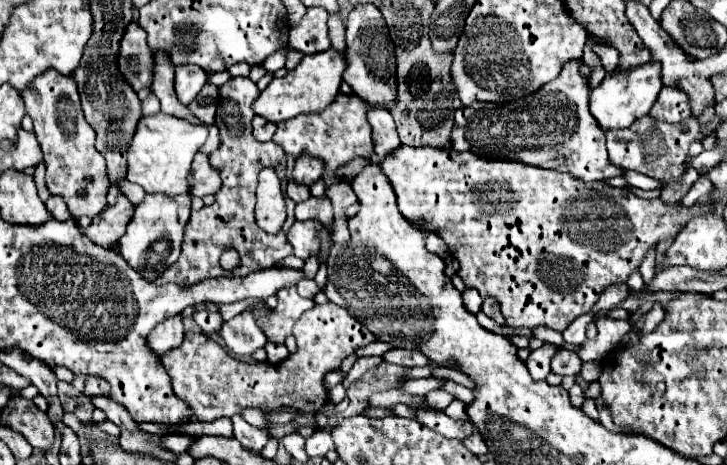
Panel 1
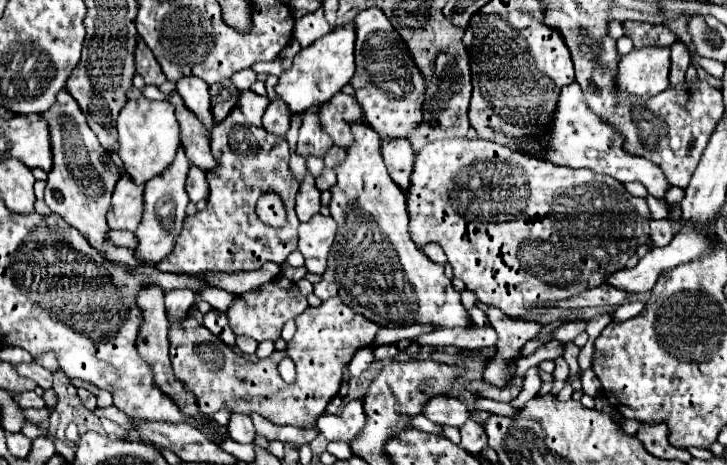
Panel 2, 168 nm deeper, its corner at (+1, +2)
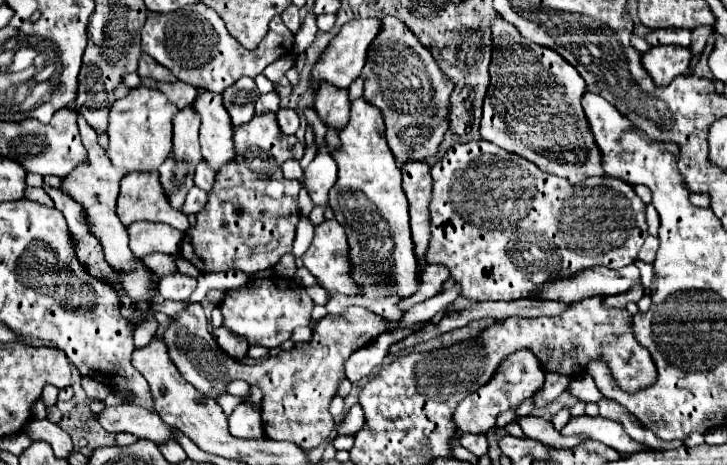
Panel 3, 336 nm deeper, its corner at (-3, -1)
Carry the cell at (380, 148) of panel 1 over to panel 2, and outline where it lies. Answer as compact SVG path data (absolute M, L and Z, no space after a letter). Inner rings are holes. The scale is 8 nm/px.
M407 140L383 142L381 150L383 150L383 160L389 168L393 182L401 190L407 190L409 188L409 176L413 172L413 164L415 164L415 150L411 148L411 144Z

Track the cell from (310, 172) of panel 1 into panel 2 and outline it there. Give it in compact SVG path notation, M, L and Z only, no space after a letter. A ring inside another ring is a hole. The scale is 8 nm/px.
M315 104L305 112L303 126L299 130L299 144L297 144L297 154L301 156L319 156L323 158L325 152L333 146L333 140L321 130L319 124L319 108L321 104Z

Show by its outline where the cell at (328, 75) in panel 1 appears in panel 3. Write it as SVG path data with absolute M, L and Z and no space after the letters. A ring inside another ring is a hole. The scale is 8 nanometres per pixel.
M353 19L349 23L345 23L341 27L341 31L331 39L331 43L325 47L325 51L321 53L321 57L317 59L317 63L311 69L309 81L311 87L315 83L331 83L339 89L347 89L361 73L363 65L365 65L365 55L367 55L367 47L371 45L371 41L375 39L375 35L379 33L381 23L379 19Z

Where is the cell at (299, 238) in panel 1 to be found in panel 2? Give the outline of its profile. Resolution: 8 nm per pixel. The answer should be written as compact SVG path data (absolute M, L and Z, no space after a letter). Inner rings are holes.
M315 214L309 222L299 224L299 252L305 258L305 268L313 274L323 274L331 244L335 240L335 220Z

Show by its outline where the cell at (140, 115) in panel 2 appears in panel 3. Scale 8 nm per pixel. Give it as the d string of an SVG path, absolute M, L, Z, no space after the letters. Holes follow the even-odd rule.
M135 87L125 99L117 99L109 113L107 155L115 167L125 171L155 171L169 157L173 147L173 115L179 109L157 89Z

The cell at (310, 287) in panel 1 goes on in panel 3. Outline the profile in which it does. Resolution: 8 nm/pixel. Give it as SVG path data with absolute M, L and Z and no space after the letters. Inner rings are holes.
M313 285L313 287L305 287L307 295L313 299L313 303L317 305L325 305L327 303L327 291L321 285Z

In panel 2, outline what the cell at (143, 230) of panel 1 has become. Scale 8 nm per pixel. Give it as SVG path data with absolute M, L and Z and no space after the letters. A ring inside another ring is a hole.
M179 148L177 156L169 164L169 168L165 168L165 172L161 172L161 176L155 176L145 184L145 212L143 212L143 220L141 220L139 228L135 230L135 236L139 238L139 246L135 252L139 258L147 260L147 264L151 264L151 266L159 264L173 250L177 232L181 232L185 208L189 204L189 198L185 192L185 178L187 178L189 168L191 168L191 164L185 158L183 148Z

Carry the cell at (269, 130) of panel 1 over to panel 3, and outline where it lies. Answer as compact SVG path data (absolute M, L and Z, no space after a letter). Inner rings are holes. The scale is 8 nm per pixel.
M279 109L277 113L277 123L285 135L295 135L299 129L299 115L295 109Z

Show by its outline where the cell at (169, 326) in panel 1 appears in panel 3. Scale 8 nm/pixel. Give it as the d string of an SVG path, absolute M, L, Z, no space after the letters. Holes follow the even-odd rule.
M183 273L177 275L167 275L159 281L159 293L163 299L171 299L171 301L185 301L189 299L189 295L195 291L197 287L197 279L187 277Z

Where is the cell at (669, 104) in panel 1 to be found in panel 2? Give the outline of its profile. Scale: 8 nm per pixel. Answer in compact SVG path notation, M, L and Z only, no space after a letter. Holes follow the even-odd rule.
M677 42L671 46L671 86L679 84L685 80L685 70L689 68L691 58L689 58L689 48L683 42Z

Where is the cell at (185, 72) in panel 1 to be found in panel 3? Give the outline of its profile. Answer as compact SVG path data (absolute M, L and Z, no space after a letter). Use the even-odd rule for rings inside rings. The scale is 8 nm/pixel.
M203 91L197 93L193 101L193 111L197 111L201 119L201 153L205 161L219 171L229 159L233 159L233 123L229 121L229 113L221 103L219 93Z

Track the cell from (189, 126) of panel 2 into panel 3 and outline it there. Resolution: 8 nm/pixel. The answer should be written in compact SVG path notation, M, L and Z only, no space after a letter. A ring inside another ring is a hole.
M201 159L201 163L197 163L195 169L195 185L201 187L203 191L211 191L213 179L215 179L215 171L209 167L209 163L205 163L205 159Z

